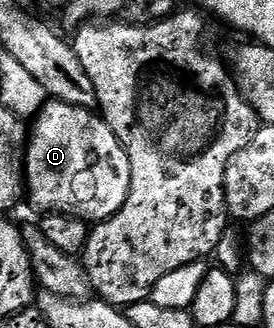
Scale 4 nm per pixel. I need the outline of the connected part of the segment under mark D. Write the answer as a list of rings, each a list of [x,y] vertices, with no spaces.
[[[49,99],[31,121],[22,152],[22,176],[26,181],[26,200],[28,196],[29,202],[40,214],[63,212],[66,216],[99,222],[115,216],[130,194],[130,158],[114,130],[110,130],[110,126],[95,111],[70,106],[61,100]]]

